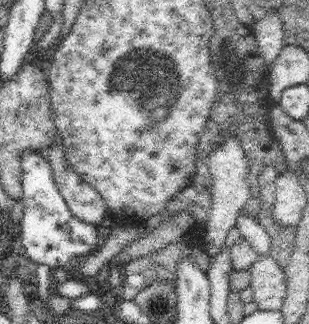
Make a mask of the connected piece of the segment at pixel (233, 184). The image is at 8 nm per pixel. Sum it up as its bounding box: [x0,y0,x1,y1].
[203,135,252,257]

